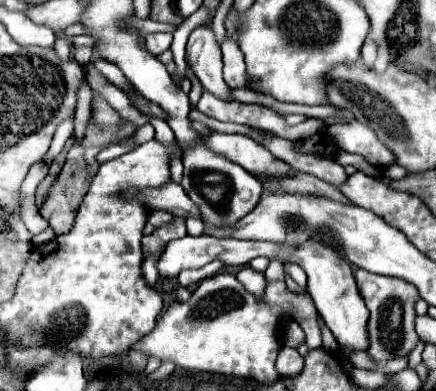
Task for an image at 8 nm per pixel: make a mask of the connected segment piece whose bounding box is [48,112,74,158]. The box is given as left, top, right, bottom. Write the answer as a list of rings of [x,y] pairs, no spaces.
[[[74,112],[56,128],[56,134],[54,134],[52,146],[50,146],[50,150],[48,150],[48,156],[50,156],[50,158],[56,158],[56,156],[62,152],[66,140],[68,140],[72,134],[74,134]]]

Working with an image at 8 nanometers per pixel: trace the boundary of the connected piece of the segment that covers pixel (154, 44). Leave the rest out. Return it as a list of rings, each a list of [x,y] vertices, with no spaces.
[[[162,32],[146,34],[146,48],[156,56],[162,54],[164,50],[168,50],[170,44],[172,44],[172,34],[162,34]]]

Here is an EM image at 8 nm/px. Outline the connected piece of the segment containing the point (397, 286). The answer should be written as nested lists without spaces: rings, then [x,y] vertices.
[[[358,268],[354,276],[356,276],[358,290],[366,302],[366,308],[370,310],[370,320],[368,320],[370,346],[366,350],[368,356],[376,364],[386,364],[388,360],[398,356],[408,356],[418,344],[418,334],[414,330],[414,316],[416,316],[414,304],[420,296],[416,294],[416,288],[404,280],[372,274],[362,268]]]

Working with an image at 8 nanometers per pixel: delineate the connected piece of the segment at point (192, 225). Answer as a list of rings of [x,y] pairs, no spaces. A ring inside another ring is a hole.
[[[188,217],[185,219],[187,233],[191,236],[200,236],[204,233],[205,224],[201,218]]]

